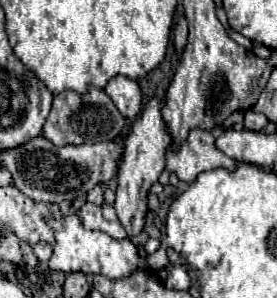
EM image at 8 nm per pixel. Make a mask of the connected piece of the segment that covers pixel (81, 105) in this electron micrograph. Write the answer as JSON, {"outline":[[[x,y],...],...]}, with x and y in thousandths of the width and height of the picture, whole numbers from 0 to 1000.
{"outline":[[[325,292],[318,312],[289,319],[267,305],[224,305],[195,326],[188,372],[173,386],[173,406],[159,419],[159,460],[181,466],[202,493],[231,487],[296,487],[296,480],[361,480],[361,473],[404,473],[440,446],[455,426],[455,399],[433,386],[433,426],[426,426],[426,366],[404,346],[404,332],[375,312],[375,299]]]}

